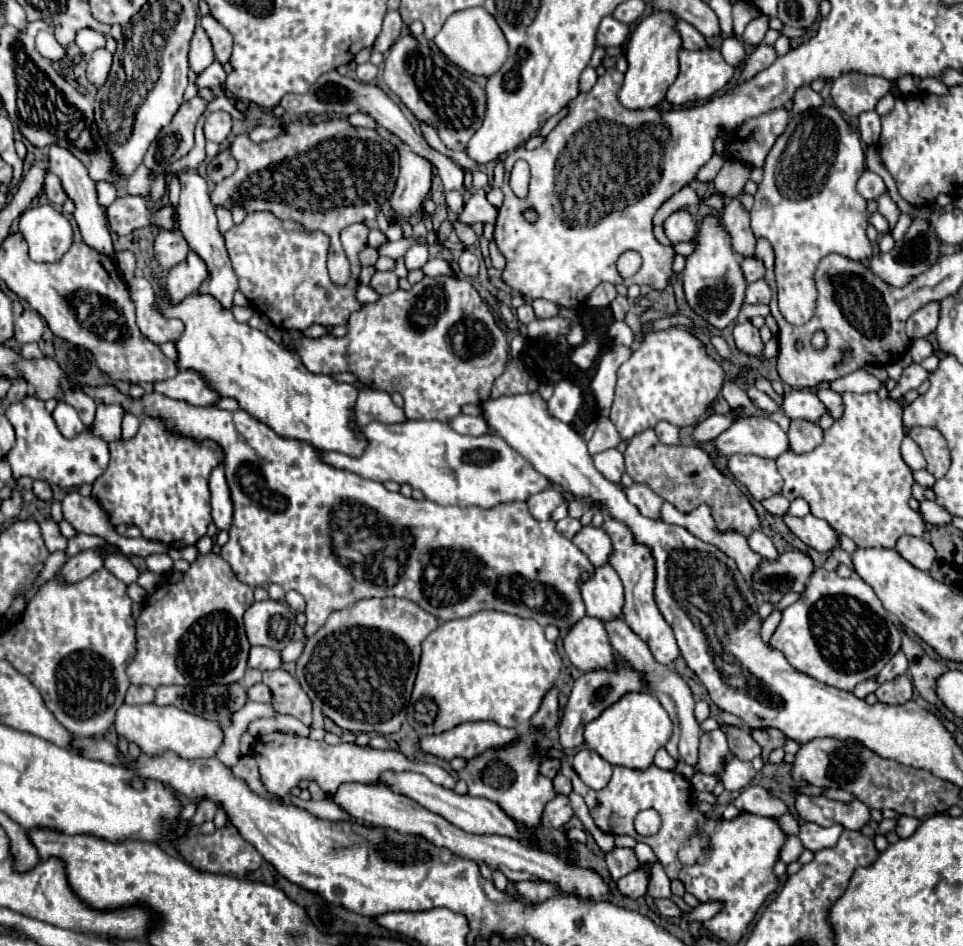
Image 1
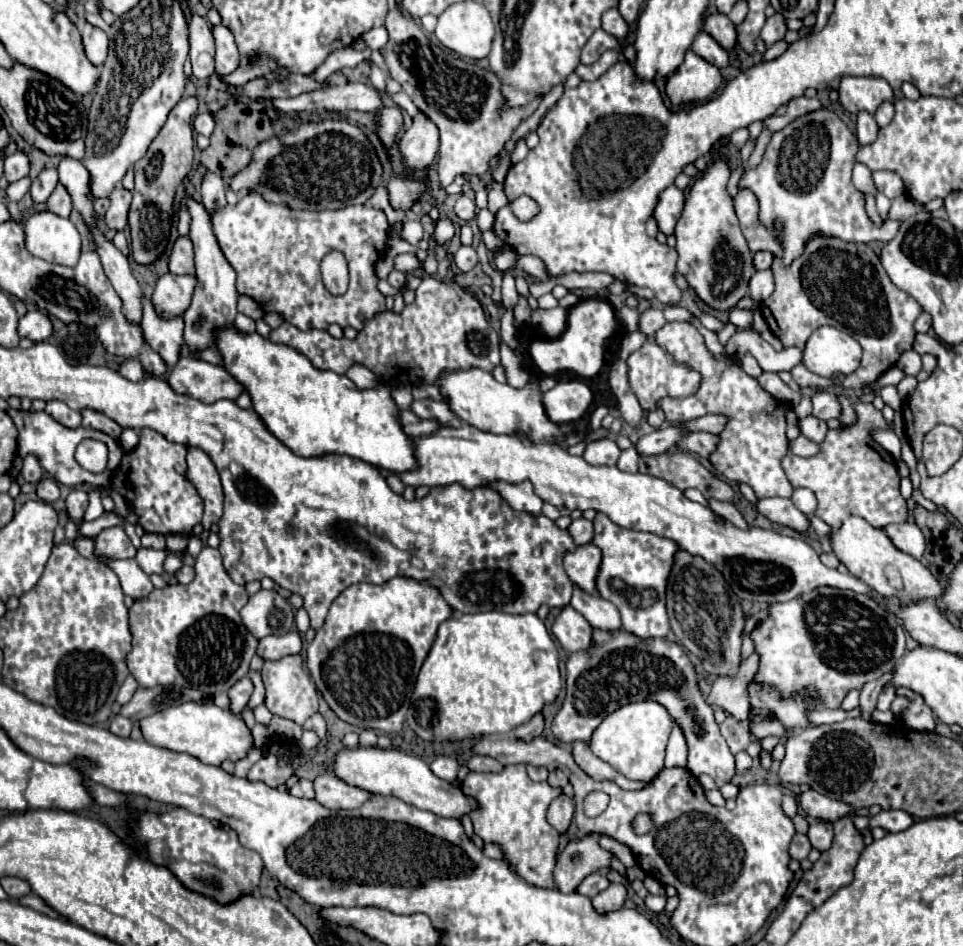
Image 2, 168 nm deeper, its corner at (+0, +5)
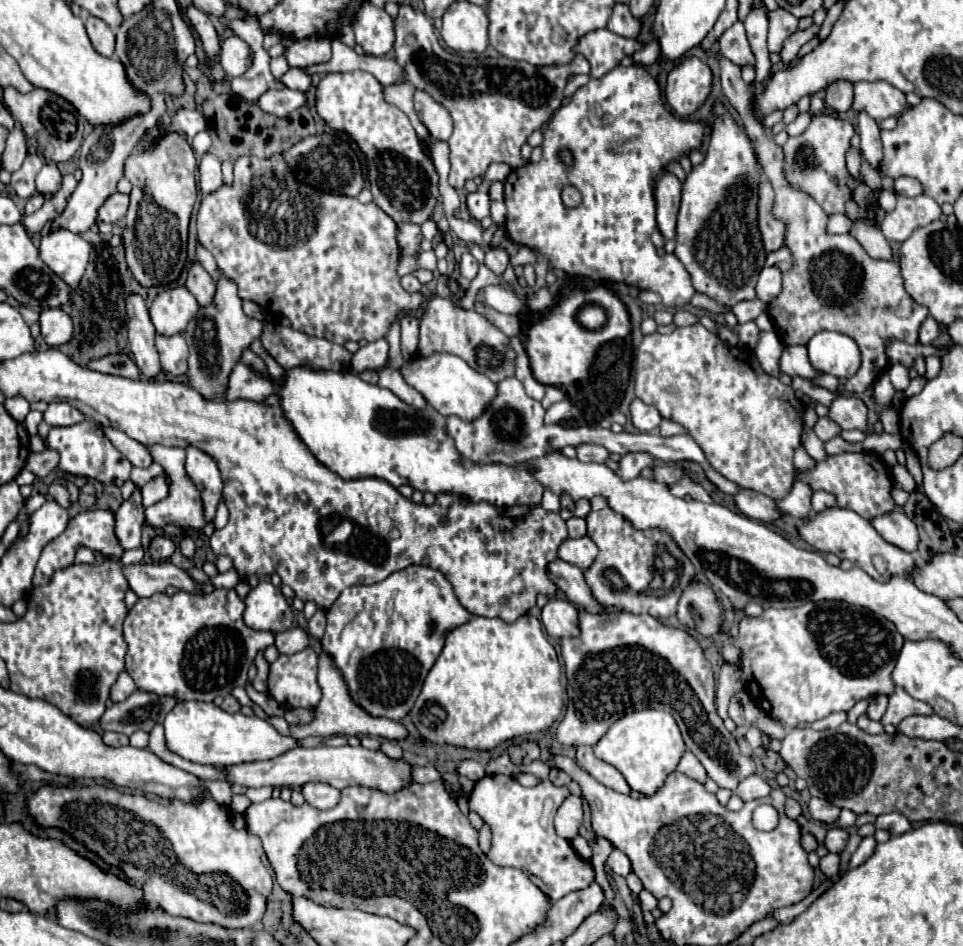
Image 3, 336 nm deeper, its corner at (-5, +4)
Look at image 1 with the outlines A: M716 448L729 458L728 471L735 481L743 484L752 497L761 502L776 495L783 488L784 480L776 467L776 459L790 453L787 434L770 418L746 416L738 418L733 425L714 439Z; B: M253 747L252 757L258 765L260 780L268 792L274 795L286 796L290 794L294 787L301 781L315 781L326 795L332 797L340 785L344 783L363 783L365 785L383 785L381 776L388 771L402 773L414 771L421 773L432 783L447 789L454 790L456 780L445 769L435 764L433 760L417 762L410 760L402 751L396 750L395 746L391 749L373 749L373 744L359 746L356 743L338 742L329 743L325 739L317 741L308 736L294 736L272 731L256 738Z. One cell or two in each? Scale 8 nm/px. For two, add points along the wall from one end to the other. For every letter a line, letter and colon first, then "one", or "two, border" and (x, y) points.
A: two, border (729, 458), (738, 453), (752, 453), (775, 460)
B: one

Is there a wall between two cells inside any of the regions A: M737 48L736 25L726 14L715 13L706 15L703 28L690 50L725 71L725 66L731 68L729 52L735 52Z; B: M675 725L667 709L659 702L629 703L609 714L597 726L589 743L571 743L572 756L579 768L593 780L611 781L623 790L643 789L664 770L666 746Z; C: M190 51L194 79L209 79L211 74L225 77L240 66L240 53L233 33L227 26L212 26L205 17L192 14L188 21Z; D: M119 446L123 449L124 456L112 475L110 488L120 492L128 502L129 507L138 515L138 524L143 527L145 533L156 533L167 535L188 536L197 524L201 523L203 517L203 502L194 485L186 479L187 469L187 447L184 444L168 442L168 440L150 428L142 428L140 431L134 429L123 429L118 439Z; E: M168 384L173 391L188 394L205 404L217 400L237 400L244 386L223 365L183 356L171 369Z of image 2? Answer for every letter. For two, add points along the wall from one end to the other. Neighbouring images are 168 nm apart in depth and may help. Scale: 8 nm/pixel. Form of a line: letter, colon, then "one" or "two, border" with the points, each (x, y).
A: two, border (703, 28), (715, 40), (728, 52)
B: two, border (588, 743), (588, 746), (596, 755), (610, 763), (620, 773), (629, 779), (647, 783)
C: two, border (212, 26), (211, 32), (215, 47), (213, 57), (215, 71)
D: two, border (138, 431), (138, 442), (130, 451), (124, 453)
E: one

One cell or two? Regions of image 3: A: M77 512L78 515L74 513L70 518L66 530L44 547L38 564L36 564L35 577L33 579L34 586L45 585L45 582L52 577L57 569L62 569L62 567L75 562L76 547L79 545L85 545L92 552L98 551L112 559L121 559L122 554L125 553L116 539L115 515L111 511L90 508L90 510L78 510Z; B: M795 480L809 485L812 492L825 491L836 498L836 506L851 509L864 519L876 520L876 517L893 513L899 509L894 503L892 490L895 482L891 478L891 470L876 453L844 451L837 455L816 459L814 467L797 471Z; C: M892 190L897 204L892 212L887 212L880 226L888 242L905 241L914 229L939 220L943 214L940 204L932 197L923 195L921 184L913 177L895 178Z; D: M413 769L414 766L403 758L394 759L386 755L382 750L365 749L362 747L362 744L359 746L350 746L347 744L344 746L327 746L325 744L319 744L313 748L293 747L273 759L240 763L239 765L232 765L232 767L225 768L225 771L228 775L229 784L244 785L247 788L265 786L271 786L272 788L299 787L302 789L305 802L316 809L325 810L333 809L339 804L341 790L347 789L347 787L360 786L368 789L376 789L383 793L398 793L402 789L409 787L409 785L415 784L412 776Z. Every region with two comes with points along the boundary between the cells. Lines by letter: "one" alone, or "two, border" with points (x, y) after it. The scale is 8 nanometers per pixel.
A: one
B: one
C: two, border (896, 194), (899, 193), (904, 196), (922, 194)
D: two, border (301, 788), (306, 782), (318, 781), (331, 784), (340, 790)

